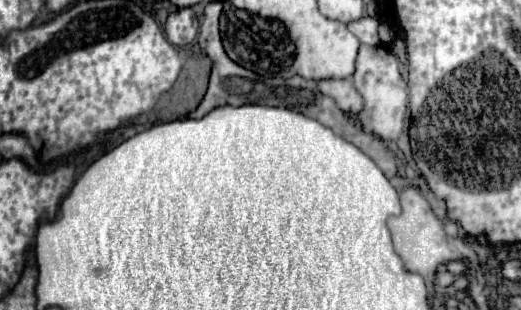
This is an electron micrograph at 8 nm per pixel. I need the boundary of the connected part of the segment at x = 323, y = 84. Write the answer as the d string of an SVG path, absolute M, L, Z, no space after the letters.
M351 78L319 80L317 86L319 86L319 90L323 90L325 96L333 98L337 108L341 108L345 114L359 114L359 110L363 108L363 98L355 90Z

